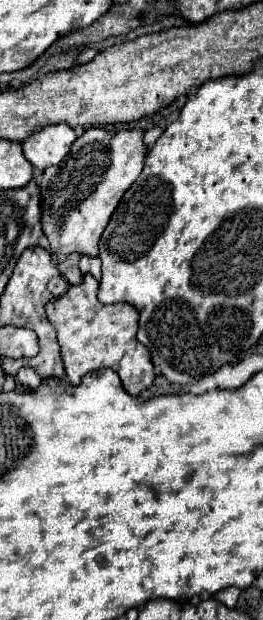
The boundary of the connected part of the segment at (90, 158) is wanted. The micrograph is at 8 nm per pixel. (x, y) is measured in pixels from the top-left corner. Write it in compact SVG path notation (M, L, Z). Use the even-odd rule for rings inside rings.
M88 128L70 148L68 160L56 168L46 168L36 180L40 188L40 204L42 204L42 232L48 240L48 250L56 262L68 258L70 254L80 256L98 256L98 240L116 210L124 192L132 186L132 182L140 176L146 156L146 146L142 142L142 130L104 130L104 128Z

